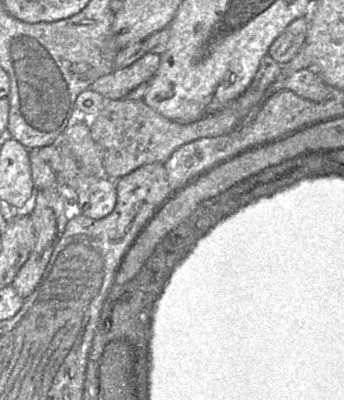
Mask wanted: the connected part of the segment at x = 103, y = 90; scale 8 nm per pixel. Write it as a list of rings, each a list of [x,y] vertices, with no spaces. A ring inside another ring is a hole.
[[[146,53],[127,68],[114,70],[95,81],[91,89],[102,94],[106,100],[123,99],[139,84],[150,80],[160,65],[160,55]]]

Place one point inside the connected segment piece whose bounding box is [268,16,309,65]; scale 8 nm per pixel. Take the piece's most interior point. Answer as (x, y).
(286, 45)

